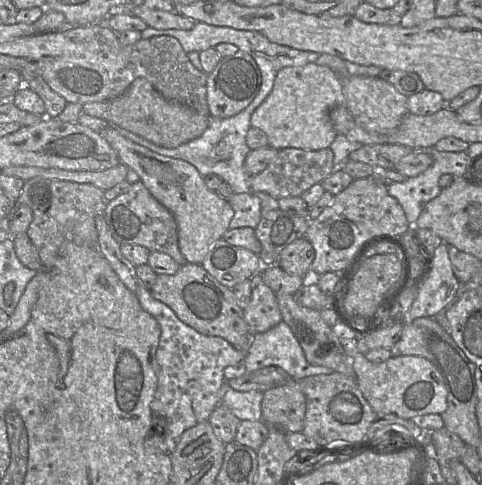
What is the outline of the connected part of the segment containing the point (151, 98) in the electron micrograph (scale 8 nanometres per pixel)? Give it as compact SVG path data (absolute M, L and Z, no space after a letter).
M145 78L135 79L122 95L114 99L84 104L83 112L165 148L175 148L200 137L212 119L211 115L203 115L184 104L165 99Z

